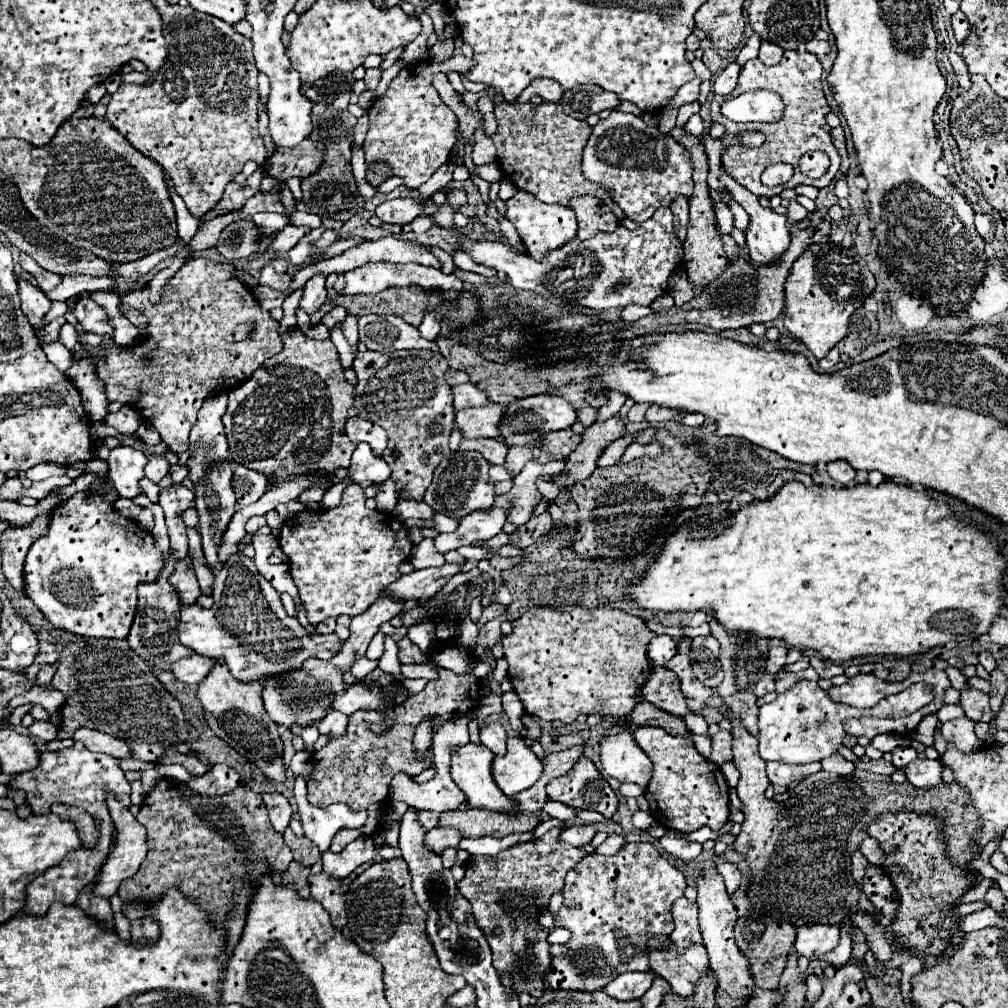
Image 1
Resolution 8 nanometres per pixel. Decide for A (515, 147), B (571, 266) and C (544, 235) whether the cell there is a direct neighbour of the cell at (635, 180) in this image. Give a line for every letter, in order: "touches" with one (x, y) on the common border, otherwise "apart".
A: touches (593, 181)
B: touches (653, 213)
C: apart

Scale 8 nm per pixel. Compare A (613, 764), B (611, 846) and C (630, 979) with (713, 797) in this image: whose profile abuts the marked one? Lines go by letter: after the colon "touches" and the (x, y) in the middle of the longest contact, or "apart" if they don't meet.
A: touches (646, 755)
B: apart
C: apart

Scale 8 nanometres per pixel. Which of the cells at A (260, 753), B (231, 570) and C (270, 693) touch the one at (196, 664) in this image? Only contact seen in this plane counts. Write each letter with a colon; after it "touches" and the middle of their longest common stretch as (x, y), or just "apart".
A: touches (208, 672)
B: touches (204, 655)
C: apart

